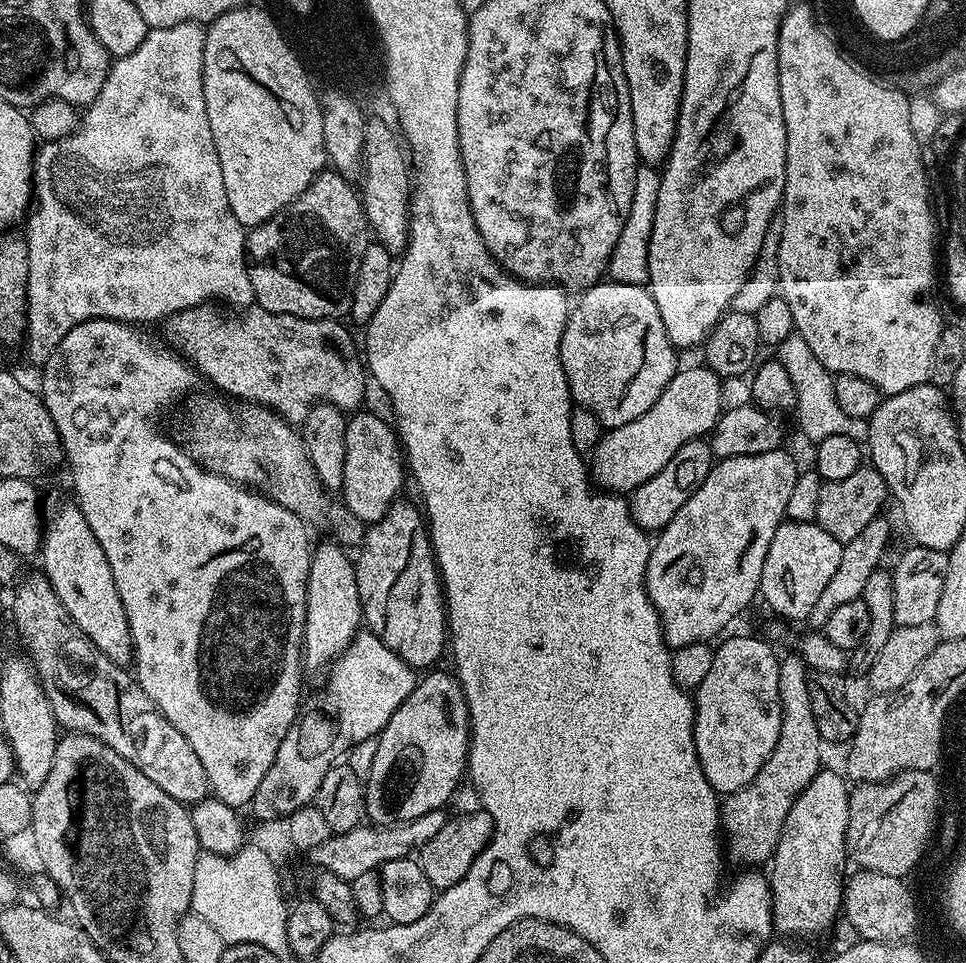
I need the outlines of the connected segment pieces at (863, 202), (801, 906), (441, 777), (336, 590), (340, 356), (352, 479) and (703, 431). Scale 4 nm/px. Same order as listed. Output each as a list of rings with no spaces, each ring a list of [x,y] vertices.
[[[796,2],[785,12],[778,30],[776,65],[778,66],[778,86],[780,87],[780,97],[782,98],[782,118],[786,122],[786,182],[784,183],[782,211],[779,213],[782,218],[782,246],[778,246],[779,295],[783,296],[784,301],[790,305],[790,310],[794,314],[796,332],[806,342],[806,346],[810,346],[814,358],[818,358],[818,362],[822,362],[824,368],[827,368],[833,374],[858,374],[858,378],[866,378],[868,382],[874,382],[874,386],[884,396],[902,394],[902,390],[910,390],[914,386],[927,384],[931,381],[934,346],[938,346],[938,338],[946,326],[946,320],[940,317],[940,308],[936,305],[936,224],[932,221],[932,204],[928,201],[928,181],[930,180],[924,171],[922,158],[920,157],[922,144],[921,141],[916,141],[916,132],[912,129],[912,108],[908,105],[909,97],[899,87],[887,88],[886,85],[879,84],[876,80],[871,80],[866,73],[859,72],[851,64],[851,59],[847,55],[836,56],[836,52],[832,52],[832,48],[828,48],[828,40],[824,40],[821,30],[816,32],[820,25],[812,27],[812,22],[812,20],[808,20],[808,12],[804,12],[804,8],[801,8]]]
[[[822,770],[808,783],[806,790],[798,794],[798,798],[792,801],[790,814],[786,814],[778,846],[772,854],[772,922],[775,931],[785,932],[780,934],[788,938],[816,936],[826,931],[836,916],[838,920],[842,912],[850,784],[841,773],[840,776]]]
[[[429,671],[425,680],[424,677],[417,679],[413,692],[379,732],[374,762],[364,780],[364,814],[373,825],[401,824],[422,818],[422,814],[441,811],[443,804],[455,794],[460,779],[465,779],[470,739],[468,703],[455,675],[451,671],[436,671]]]
[[[330,543],[332,544],[315,545],[312,565],[308,571],[306,622],[302,645],[302,660],[305,665],[331,665],[362,628],[362,609],[353,557],[348,557],[344,553],[347,551],[339,543]]]
[[[206,303],[176,312],[163,321],[162,327],[163,339],[177,353],[183,354],[203,377],[209,376],[221,388],[217,388],[221,393],[271,408],[293,426],[303,425],[314,404],[323,402],[341,410],[356,410],[365,403],[366,364],[358,351],[357,341],[356,344],[352,341],[351,334],[340,325],[343,323],[339,319],[298,318],[290,314],[268,312],[259,306],[249,307],[243,314],[232,314],[236,316],[223,316],[216,308],[219,307]]]
[[[360,410],[349,415],[342,502],[348,507],[350,514],[359,518],[365,526],[377,524],[403,493],[400,491],[404,488],[404,476],[406,480],[406,462],[393,425],[369,410]]]
[[[681,367],[674,374],[670,386],[662,390],[658,402],[654,402],[654,406],[646,410],[642,418],[634,418],[634,422],[626,422],[626,426],[607,429],[601,435],[598,446],[590,453],[590,476],[601,489],[612,494],[635,492],[647,480],[654,478],[654,474],[658,474],[658,470],[662,470],[662,466],[666,466],[666,462],[670,462],[670,458],[674,458],[674,454],[678,454],[686,442],[707,437],[711,433],[720,421],[725,403],[724,392],[720,389],[722,380],[711,368],[699,367]]]

